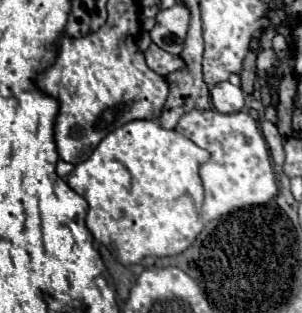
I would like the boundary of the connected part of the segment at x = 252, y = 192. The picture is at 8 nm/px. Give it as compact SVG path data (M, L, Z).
M193 109L179 119L175 129L181 135L189 137L195 145L211 153L207 165L201 167L201 179L205 185L205 203L203 203L205 221L213 221L223 215L229 215L233 209L239 207L265 205L277 195L275 173L267 153L265 137L257 121L251 119L245 111L225 115L215 109L205 109L205 111Z

